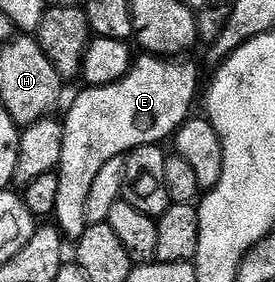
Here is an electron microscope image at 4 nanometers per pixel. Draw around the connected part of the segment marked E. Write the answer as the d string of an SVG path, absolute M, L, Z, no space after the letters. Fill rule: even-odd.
M150 52L142 55L142 58L141 55L134 57L133 67L113 84L82 89L69 116L63 120L65 135L55 222L66 235L85 233L85 209L91 186L107 160L125 158L141 146L155 146L164 143L164 138L172 139L194 113L193 101L201 86L196 64Z

